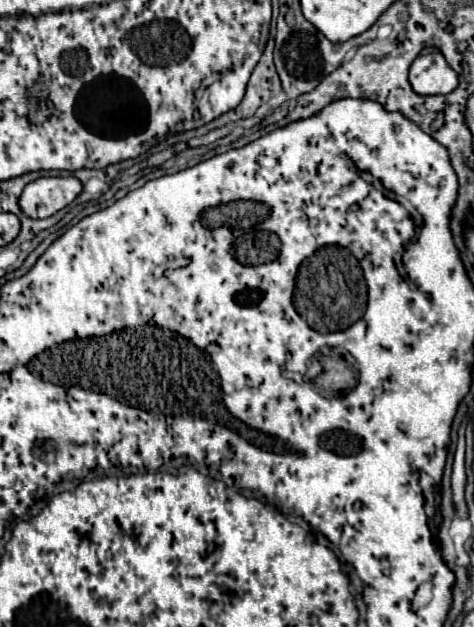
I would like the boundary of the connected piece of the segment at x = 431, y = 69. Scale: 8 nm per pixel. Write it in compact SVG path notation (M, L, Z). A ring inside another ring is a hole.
M428 53L428 55L420 55L416 57L416 61L412 63L410 69L424 69L426 75L416 75L410 79L412 87L418 91L444 91L450 93L454 91L454 87L458 87L458 75L450 69L450 65L446 63L444 55L440 53Z

